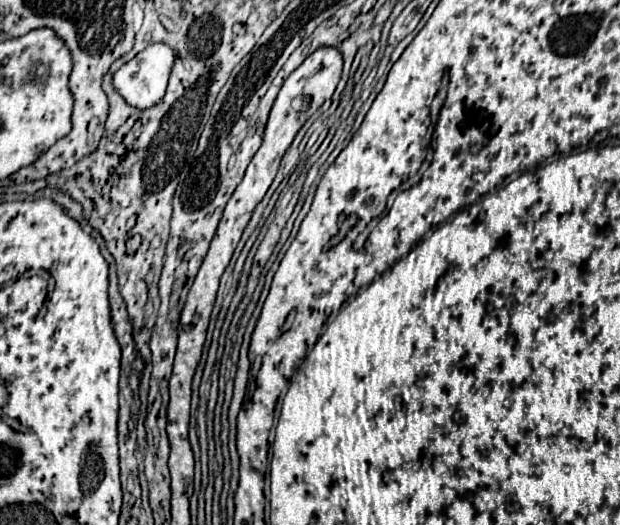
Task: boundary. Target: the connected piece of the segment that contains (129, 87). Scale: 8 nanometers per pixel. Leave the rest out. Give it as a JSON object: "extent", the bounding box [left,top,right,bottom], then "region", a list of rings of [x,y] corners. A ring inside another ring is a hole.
{"extent":[111,43,175,109],"region":[[[153,43],[149,45],[147,49],[139,51],[131,61],[127,61],[125,65],[121,65],[115,73],[113,73],[113,79],[111,79],[111,85],[117,89],[117,93],[135,109],[151,109],[155,107],[163,97],[165,97],[165,91],[167,91],[167,81],[169,81],[169,75],[171,75],[171,69],[173,69],[173,63],[175,63],[175,53],[169,45],[165,43]]]}

